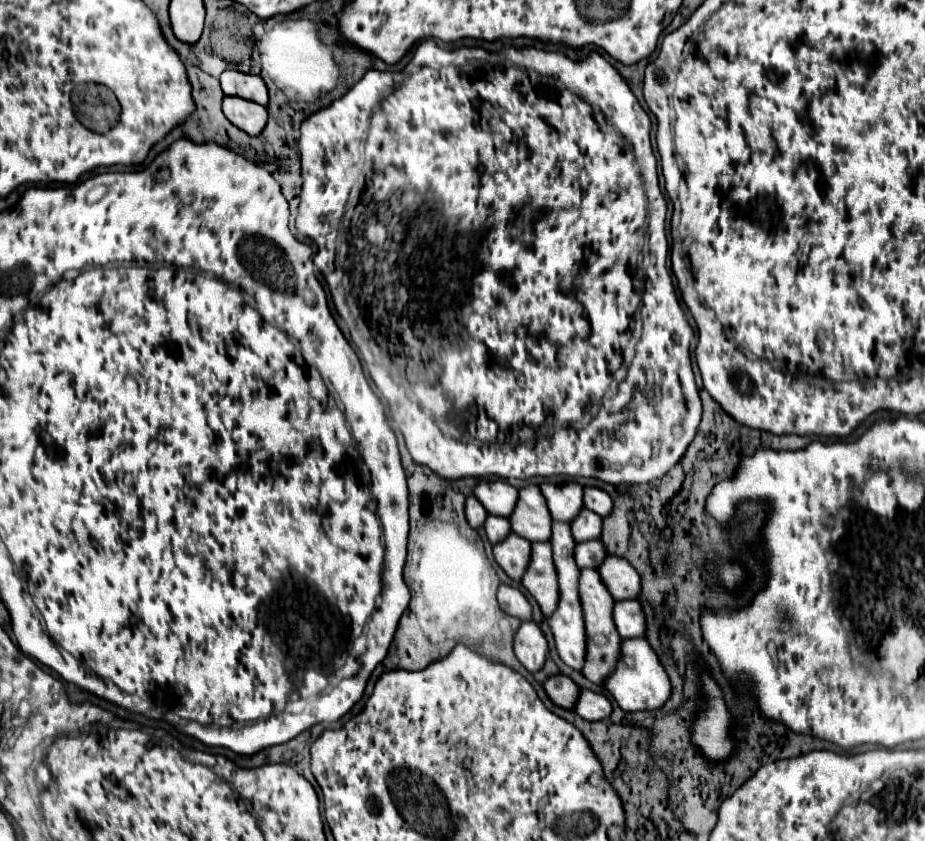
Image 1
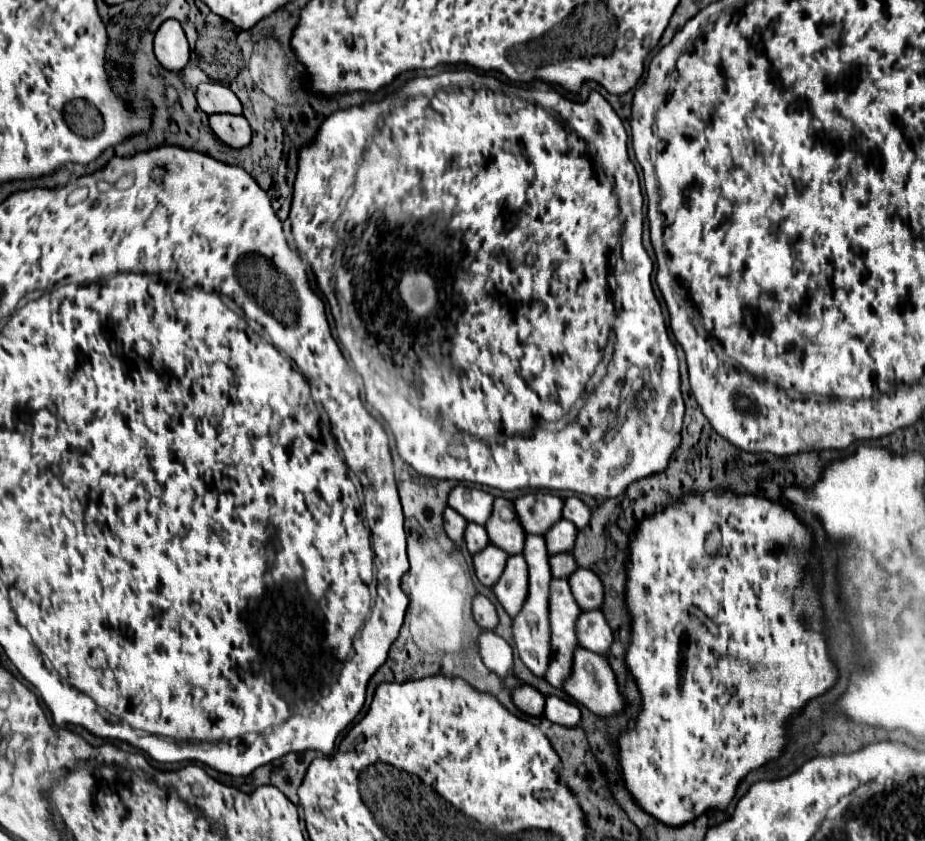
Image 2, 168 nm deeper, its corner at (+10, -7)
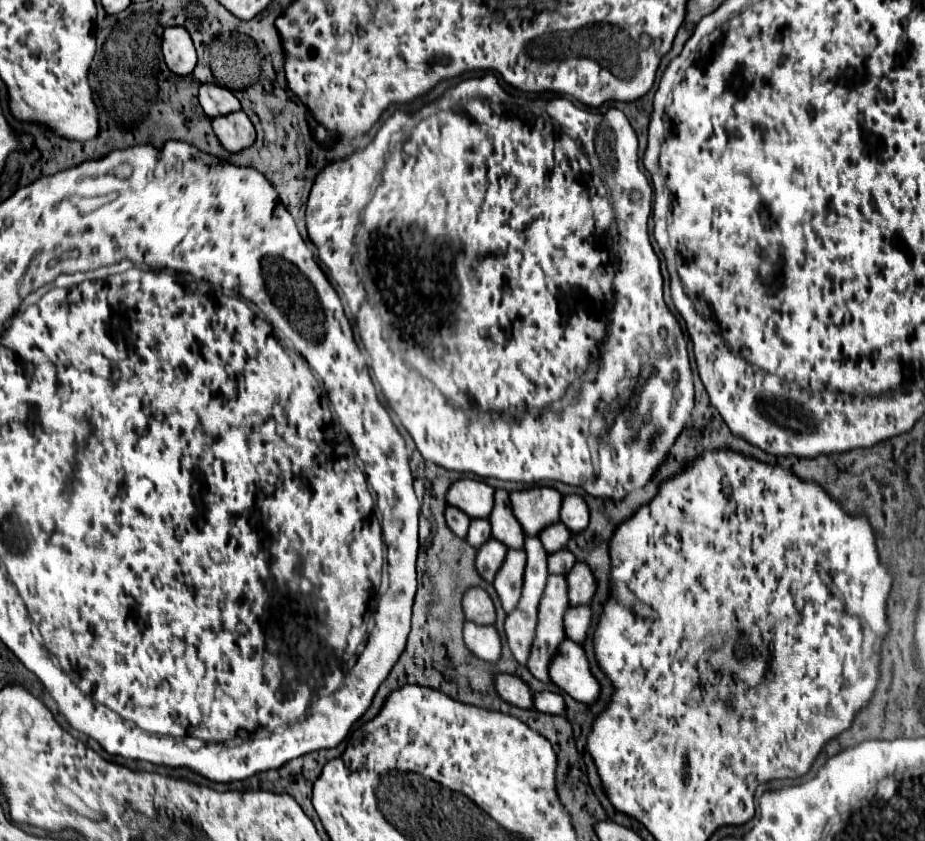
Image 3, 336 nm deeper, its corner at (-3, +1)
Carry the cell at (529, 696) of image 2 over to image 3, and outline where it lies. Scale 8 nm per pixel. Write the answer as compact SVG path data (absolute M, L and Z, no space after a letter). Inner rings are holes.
M498 673L494 679L494 689L498 691L498 695L502 695L502 699L506 699L506 703L528 709L534 707L532 705L532 691L528 689L528 685L516 677L516 675L506 675L506 673Z

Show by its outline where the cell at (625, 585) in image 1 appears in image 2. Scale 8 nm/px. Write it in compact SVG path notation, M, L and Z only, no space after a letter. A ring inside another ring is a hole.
M577 569L569 577L569 583L571 583L571 591L583 611L601 607L601 603L605 599L605 587L601 587L601 579L597 579L597 575L593 575L593 571Z

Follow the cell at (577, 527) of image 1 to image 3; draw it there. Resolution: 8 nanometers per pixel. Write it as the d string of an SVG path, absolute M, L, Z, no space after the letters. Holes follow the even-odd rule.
M554 523L554 525L546 527L546 531L540 531L538 537L540 537L546 553L554 553L554 551L560 551L566 547L566 543L570 539L570 531L562 523Z

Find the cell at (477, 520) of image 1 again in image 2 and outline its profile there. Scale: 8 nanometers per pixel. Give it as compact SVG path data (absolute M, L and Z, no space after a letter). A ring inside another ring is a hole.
M447 507L445 513L443 513L443 519L445 519L445 531L449 535L451 541L455 543L461 543L463 541L463 533L465 533L465 527L467 527L467 519L463 515L459 515L455 509Z

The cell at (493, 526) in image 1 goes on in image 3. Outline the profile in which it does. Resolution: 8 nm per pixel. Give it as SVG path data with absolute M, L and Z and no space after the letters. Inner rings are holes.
M472 519L470 531L468 531L468 535L466 535L466 541L468 541L472 547L478 549L478 547L484 545L490 537L492 537L492 533L490 533L490 523L488 523L488 519Z

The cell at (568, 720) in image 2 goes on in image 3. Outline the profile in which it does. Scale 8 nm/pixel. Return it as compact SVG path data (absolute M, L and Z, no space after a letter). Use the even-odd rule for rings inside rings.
M540 691L540 693L534 693L534 707L536 711L542 711L542 713L560 715L564 711L564 699L562 695L552 691Z

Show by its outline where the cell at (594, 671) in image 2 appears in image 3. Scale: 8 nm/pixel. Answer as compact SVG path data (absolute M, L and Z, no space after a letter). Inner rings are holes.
M570 639L558 647L558 655L550 661L550 681L576 701L592 703L598 697L598 681L590 673L586 655Z

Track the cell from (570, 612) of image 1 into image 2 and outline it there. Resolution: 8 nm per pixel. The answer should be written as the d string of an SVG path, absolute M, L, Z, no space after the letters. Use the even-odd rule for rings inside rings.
M527 535L523 557L529 567L529 597L525 607L517 617L513 617L513 635L517 653L523 663L539 677L545 677L549 669L549 661L553 655L551 647L551 631L549 631L549 585L551 585L551 571L549 571L549 553L545 547L543 535Z

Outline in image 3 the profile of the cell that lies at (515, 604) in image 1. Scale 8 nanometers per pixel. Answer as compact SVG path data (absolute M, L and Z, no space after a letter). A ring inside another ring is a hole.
M472 587L472 589L468 589L464 593L462 609L464 609L466 621L484 623L484 625L494 625L494 621L496 621L494 603L488 597L488 593L484 589L480 589L480 587Z

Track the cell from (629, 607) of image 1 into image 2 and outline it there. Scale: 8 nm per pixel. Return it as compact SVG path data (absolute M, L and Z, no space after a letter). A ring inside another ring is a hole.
M599 609L585 611L577 621L577 637L581 647L605 653L613 643L613 629L609 627L609 623L605 623L605 615L601 615Z

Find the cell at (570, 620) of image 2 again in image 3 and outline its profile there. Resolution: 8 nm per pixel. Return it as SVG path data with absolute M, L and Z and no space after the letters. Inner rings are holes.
M550 575L546 581L544 595L538 605L538 627L534 635L534 647L530 651L530 663L526 663L532 677L548 683L548 663L556 653L558 645L566 639L562 627L562 615L568 609L566 577Z

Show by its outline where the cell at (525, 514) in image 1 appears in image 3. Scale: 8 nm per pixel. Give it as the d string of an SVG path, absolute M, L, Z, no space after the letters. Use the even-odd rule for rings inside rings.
M496 489L494 493L494 509L488 517L492 525L492 537L504 543L508 549L522 549L524 547L524 531L510 509L508 491Z

